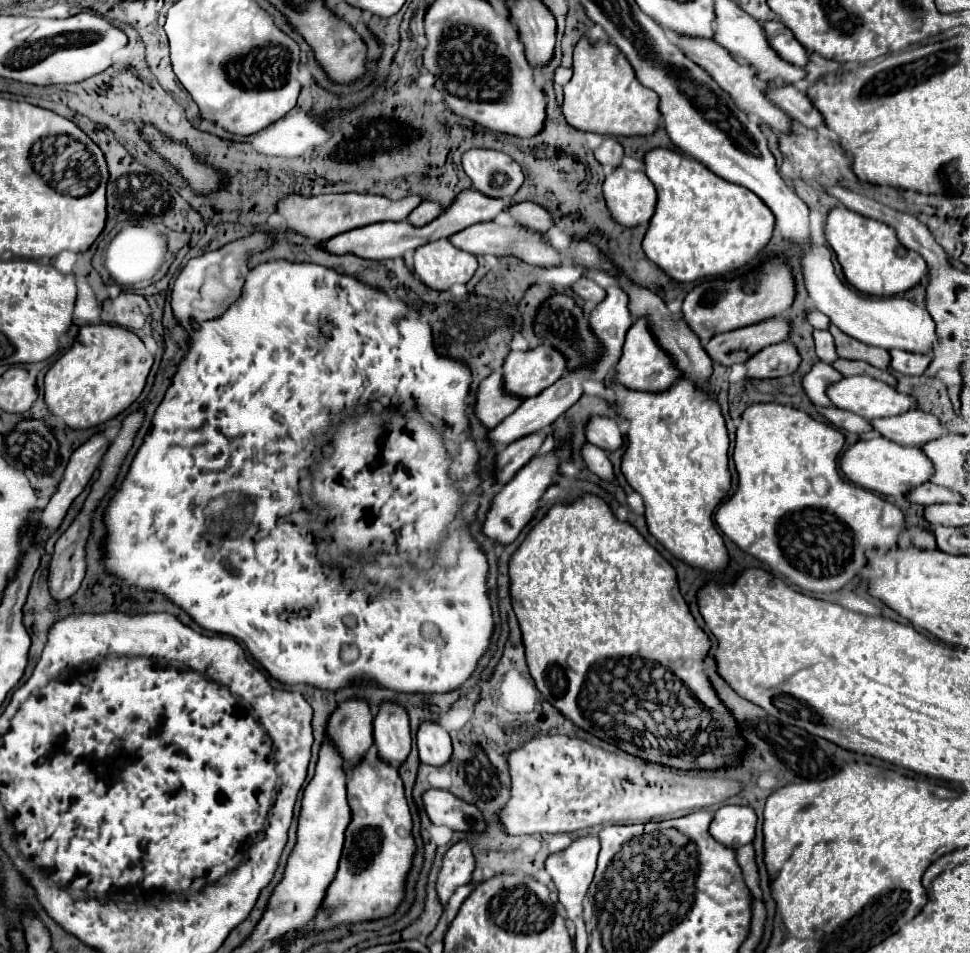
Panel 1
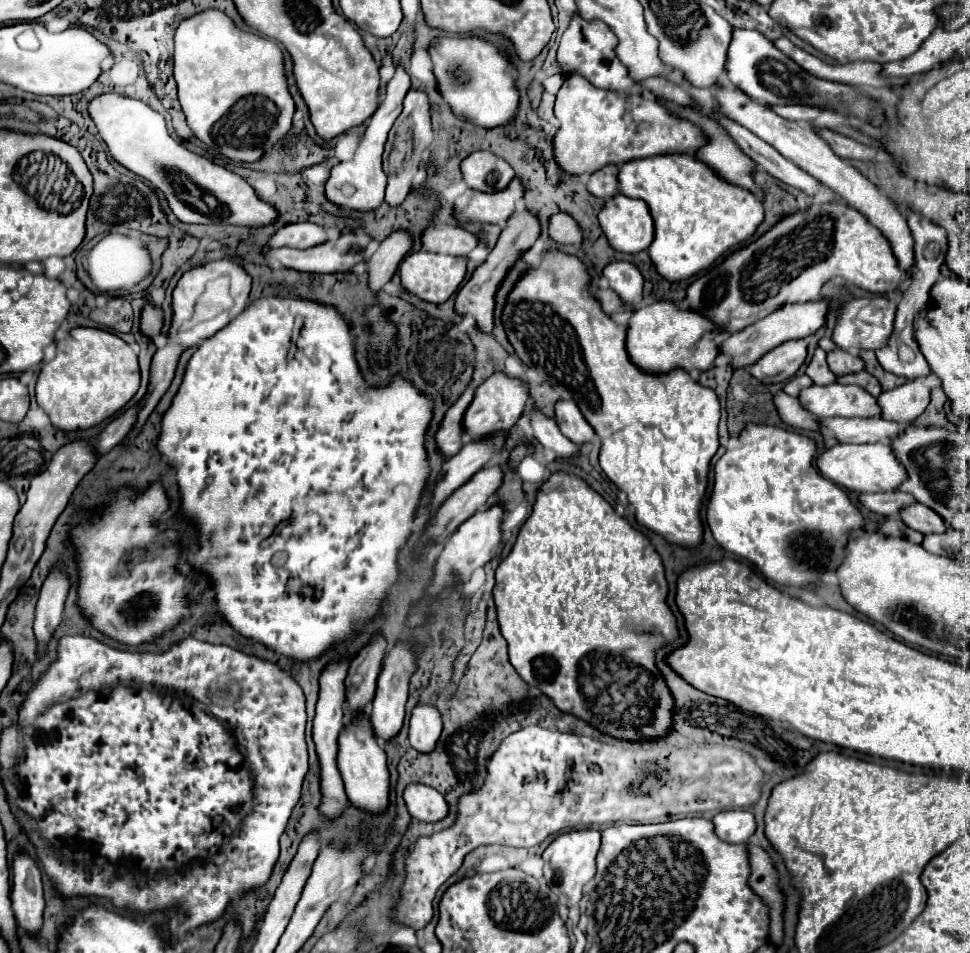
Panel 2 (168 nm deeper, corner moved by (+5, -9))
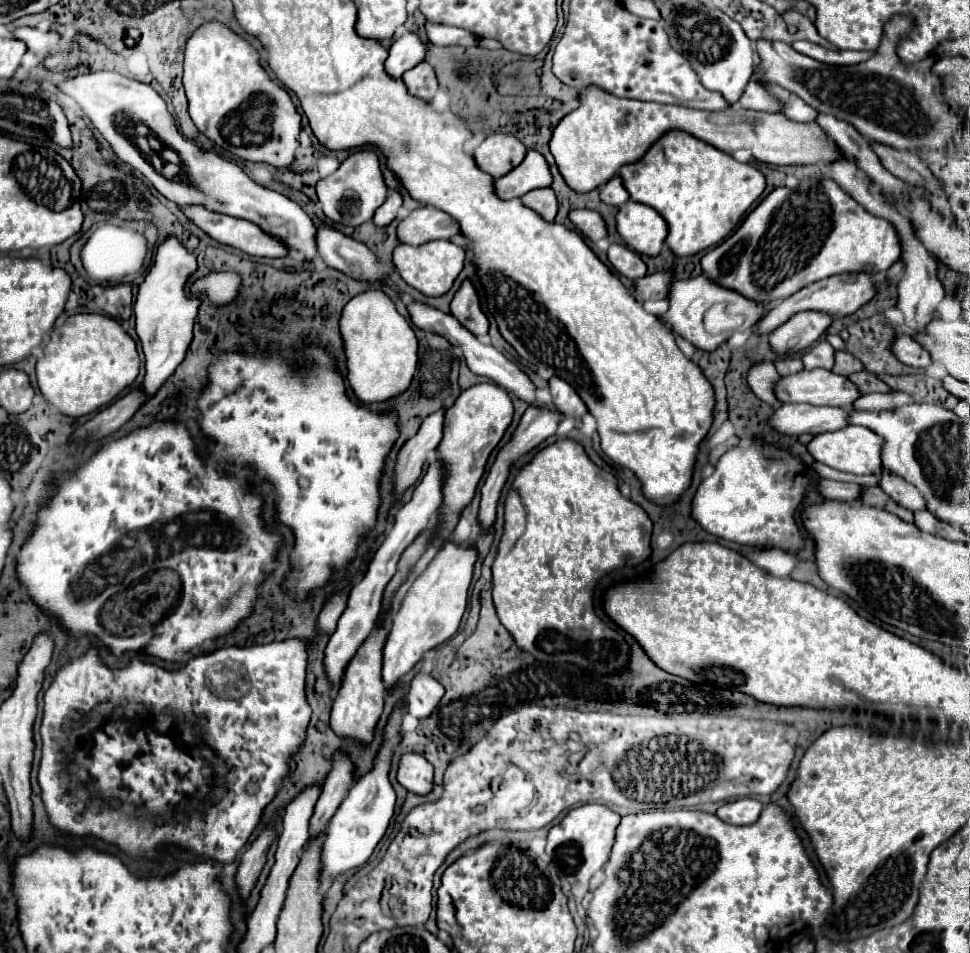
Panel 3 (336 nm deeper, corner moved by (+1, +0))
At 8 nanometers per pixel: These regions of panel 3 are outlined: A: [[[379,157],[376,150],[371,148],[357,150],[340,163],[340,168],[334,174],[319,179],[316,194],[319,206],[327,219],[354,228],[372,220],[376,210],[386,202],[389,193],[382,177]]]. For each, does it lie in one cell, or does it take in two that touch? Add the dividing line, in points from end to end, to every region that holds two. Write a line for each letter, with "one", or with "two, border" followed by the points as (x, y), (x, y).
A: one

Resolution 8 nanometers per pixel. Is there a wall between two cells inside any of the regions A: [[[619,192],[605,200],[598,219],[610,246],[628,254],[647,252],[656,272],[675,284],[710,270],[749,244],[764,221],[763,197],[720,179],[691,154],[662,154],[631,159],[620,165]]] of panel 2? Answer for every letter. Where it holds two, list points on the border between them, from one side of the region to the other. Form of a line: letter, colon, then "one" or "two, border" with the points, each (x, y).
A: two, border (619, 192), (641, 198), (648, 208), (652, 217), (654, 234), (647, 250)

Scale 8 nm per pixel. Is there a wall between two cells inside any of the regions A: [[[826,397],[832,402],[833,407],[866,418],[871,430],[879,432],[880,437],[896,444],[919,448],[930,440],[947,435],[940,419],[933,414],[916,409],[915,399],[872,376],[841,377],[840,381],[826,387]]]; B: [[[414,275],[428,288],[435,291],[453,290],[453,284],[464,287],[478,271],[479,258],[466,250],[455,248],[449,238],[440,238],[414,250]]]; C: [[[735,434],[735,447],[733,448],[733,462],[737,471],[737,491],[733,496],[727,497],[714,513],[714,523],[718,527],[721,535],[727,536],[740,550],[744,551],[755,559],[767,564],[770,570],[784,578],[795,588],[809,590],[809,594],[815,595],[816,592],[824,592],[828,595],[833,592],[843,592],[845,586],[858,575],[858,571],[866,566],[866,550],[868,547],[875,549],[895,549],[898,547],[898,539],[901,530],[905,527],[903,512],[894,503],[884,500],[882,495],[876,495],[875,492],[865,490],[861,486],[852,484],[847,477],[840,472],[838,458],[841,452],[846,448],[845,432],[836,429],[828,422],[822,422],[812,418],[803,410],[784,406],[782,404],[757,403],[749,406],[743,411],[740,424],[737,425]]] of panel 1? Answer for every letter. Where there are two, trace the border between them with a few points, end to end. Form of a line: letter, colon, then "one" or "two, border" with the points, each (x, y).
A: two, border (915, 409), (909, 408), (900, 413), (885, 417), (869, 418), (867, 420)
B: one
C: one

